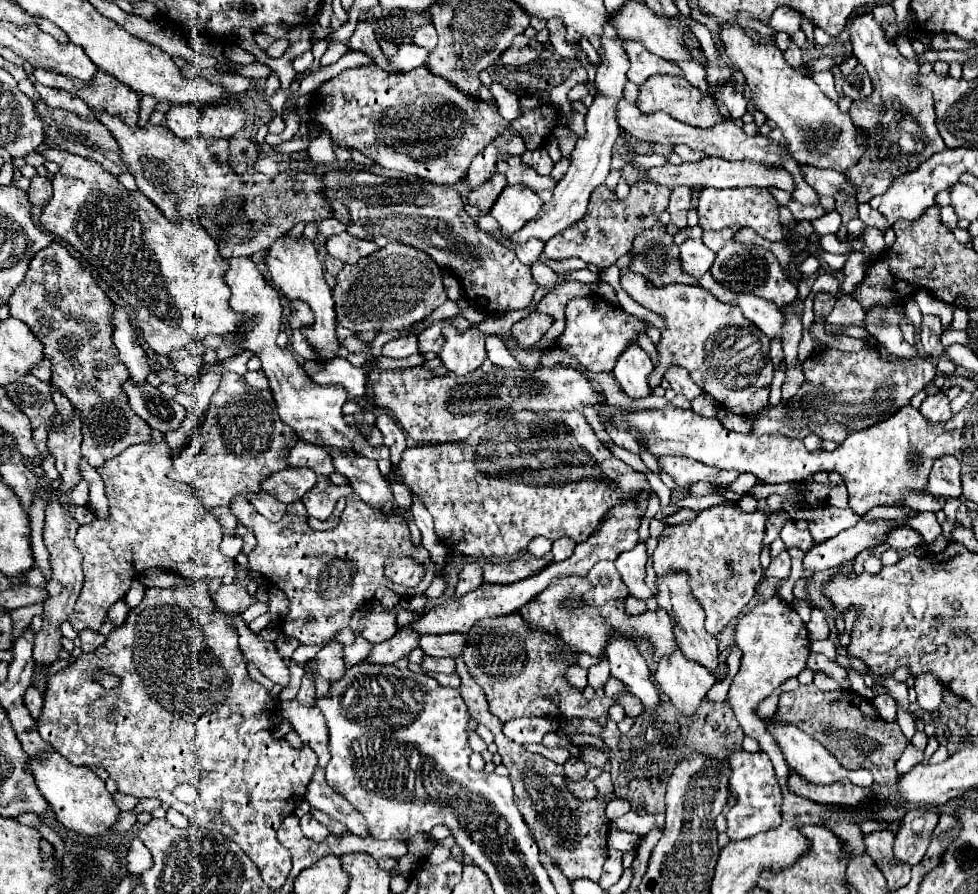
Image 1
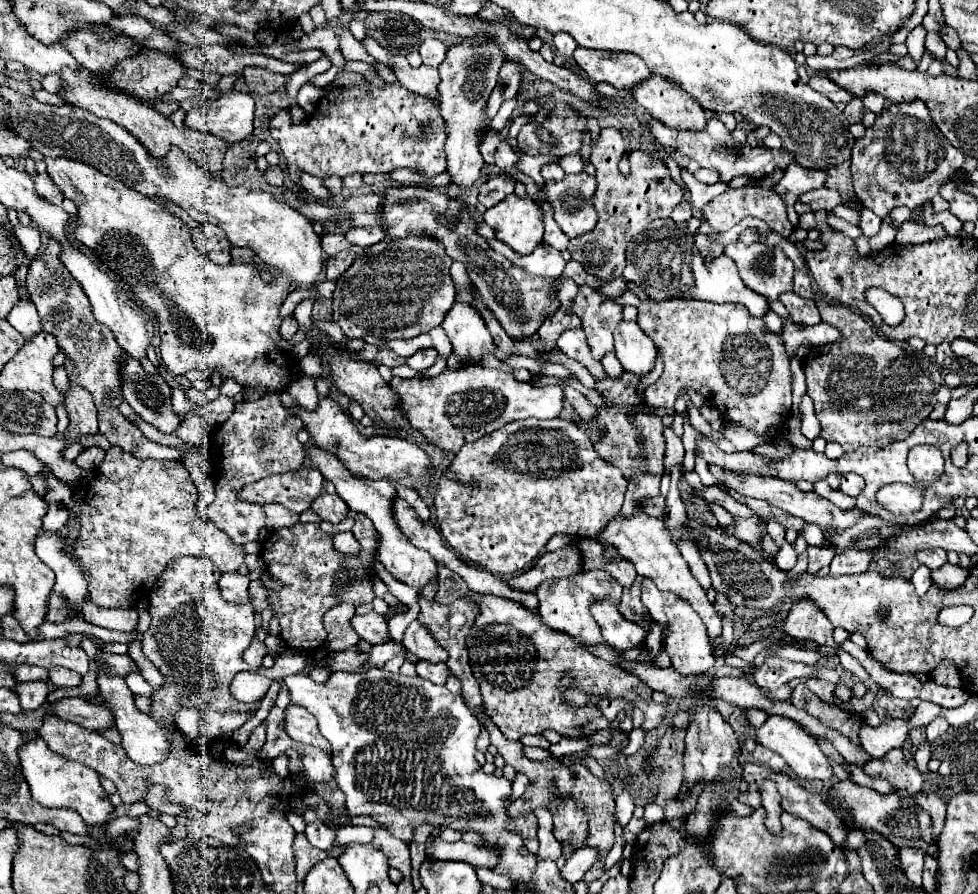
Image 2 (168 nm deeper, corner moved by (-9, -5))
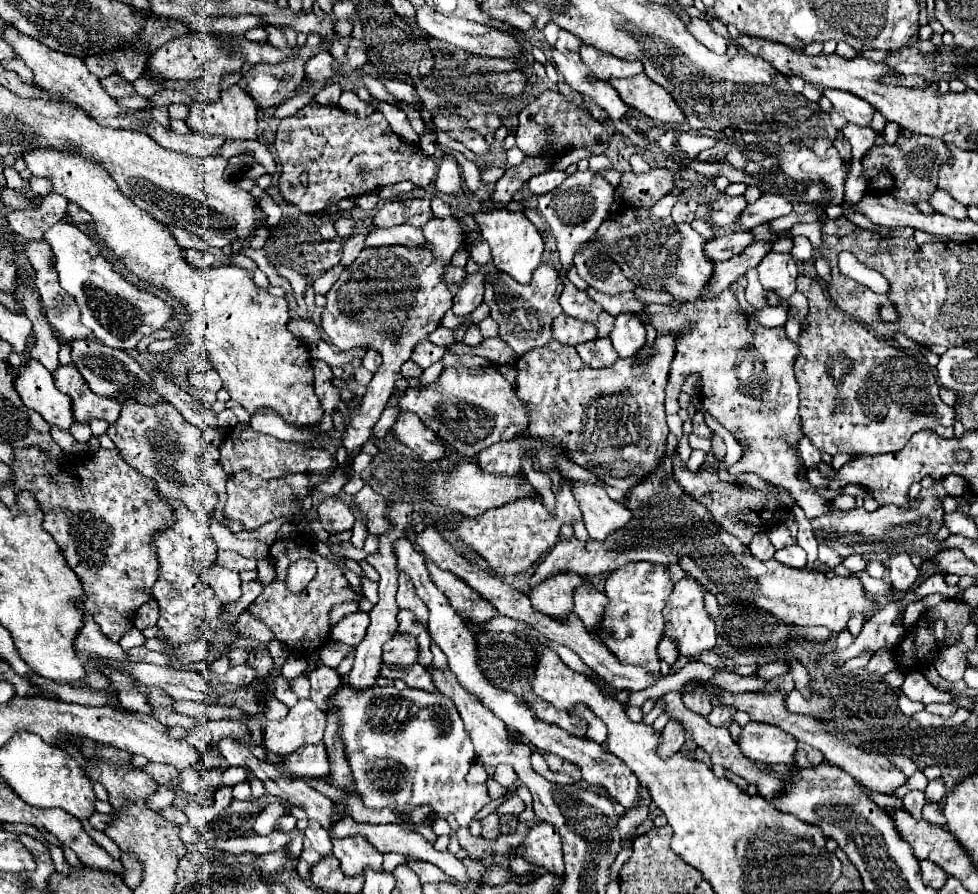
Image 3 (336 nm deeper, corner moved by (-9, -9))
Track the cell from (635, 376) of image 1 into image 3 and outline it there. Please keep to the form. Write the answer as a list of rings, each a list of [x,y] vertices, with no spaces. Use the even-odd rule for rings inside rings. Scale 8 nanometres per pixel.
[[[620,314],[614,322],[610,340],[620,358],[630,358],[638,354],[646,344],[646,328],[642,322],[630,314]]]

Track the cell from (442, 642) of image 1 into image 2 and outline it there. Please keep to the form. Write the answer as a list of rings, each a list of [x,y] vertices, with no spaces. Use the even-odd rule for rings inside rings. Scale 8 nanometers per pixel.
[[[418,620],[406,628],[402,646],[426,662],[446,662],[448,660],[448,652],[442,650],[442,646],[434,642],[432,634],[424,626],[420,626]]]

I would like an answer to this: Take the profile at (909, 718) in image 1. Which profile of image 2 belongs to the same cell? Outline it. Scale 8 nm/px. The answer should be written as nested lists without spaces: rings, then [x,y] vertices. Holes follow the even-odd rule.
[[[922,742],[920,744],[920,748],[918,748],[918,752],[916,752],[916,762],[918,762],[918,770],[924,774],[924,776],[928,776],[930,774],[930,770],[928,770],[928,762],[930,762],[930,746],[926,744],[926,742]]]

